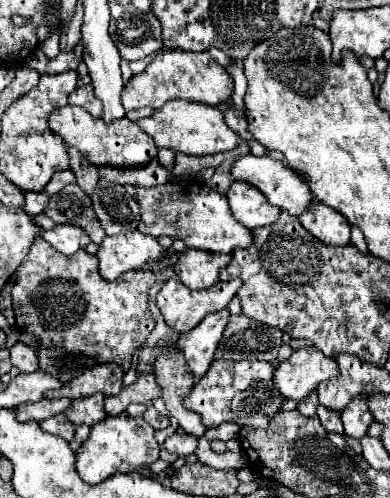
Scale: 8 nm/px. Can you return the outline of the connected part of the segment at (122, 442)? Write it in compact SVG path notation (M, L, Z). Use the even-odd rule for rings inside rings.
M127 413L105 417L99 425L91 427L89 439L75 449L75 469L83 481L105 481L115 473L131 473L141 465L149 467L155 459L159 459L159 445L153 437L155 429L143 417L131 417Z

